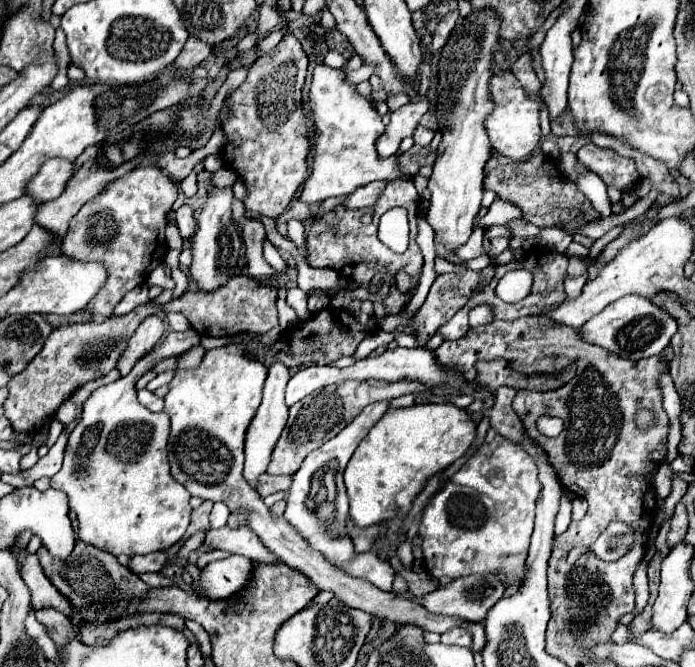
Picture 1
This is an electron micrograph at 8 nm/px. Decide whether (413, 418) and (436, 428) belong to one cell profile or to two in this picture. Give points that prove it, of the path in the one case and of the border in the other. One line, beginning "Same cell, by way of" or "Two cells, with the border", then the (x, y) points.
Same cell, by way of (424, 423)

